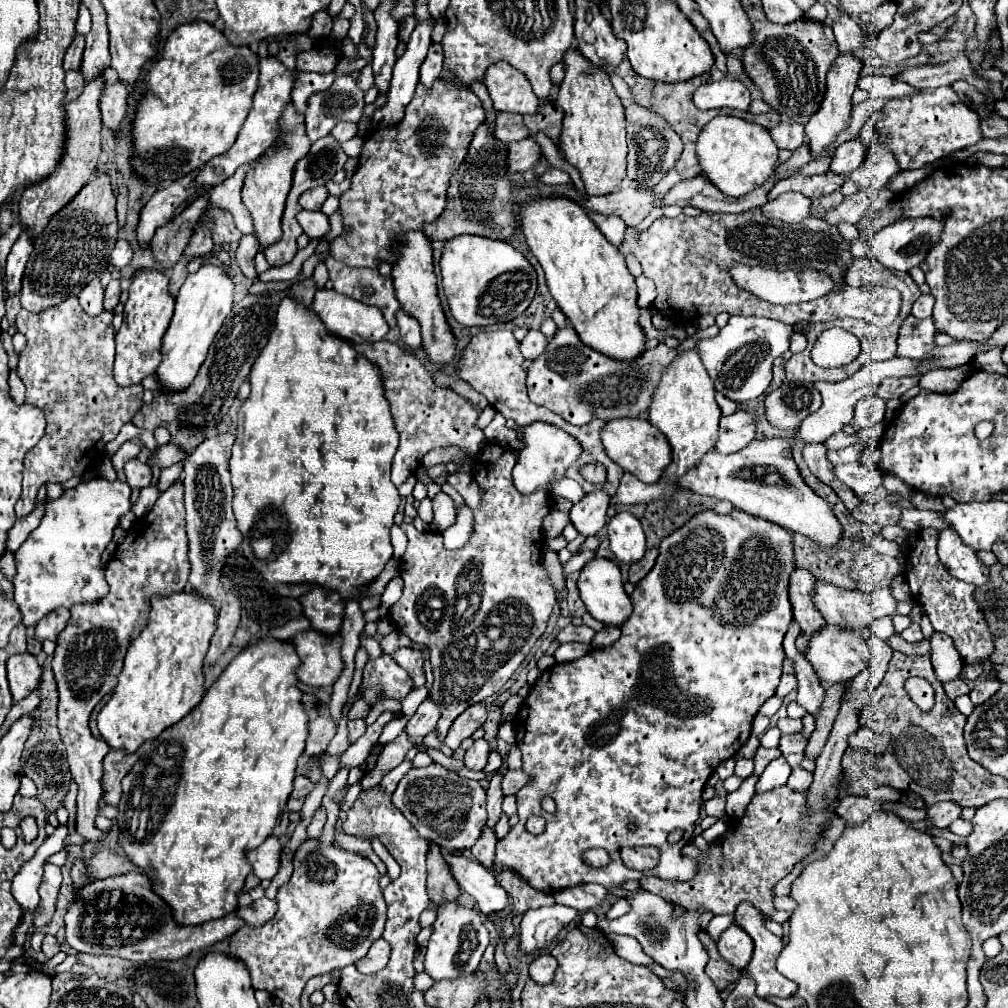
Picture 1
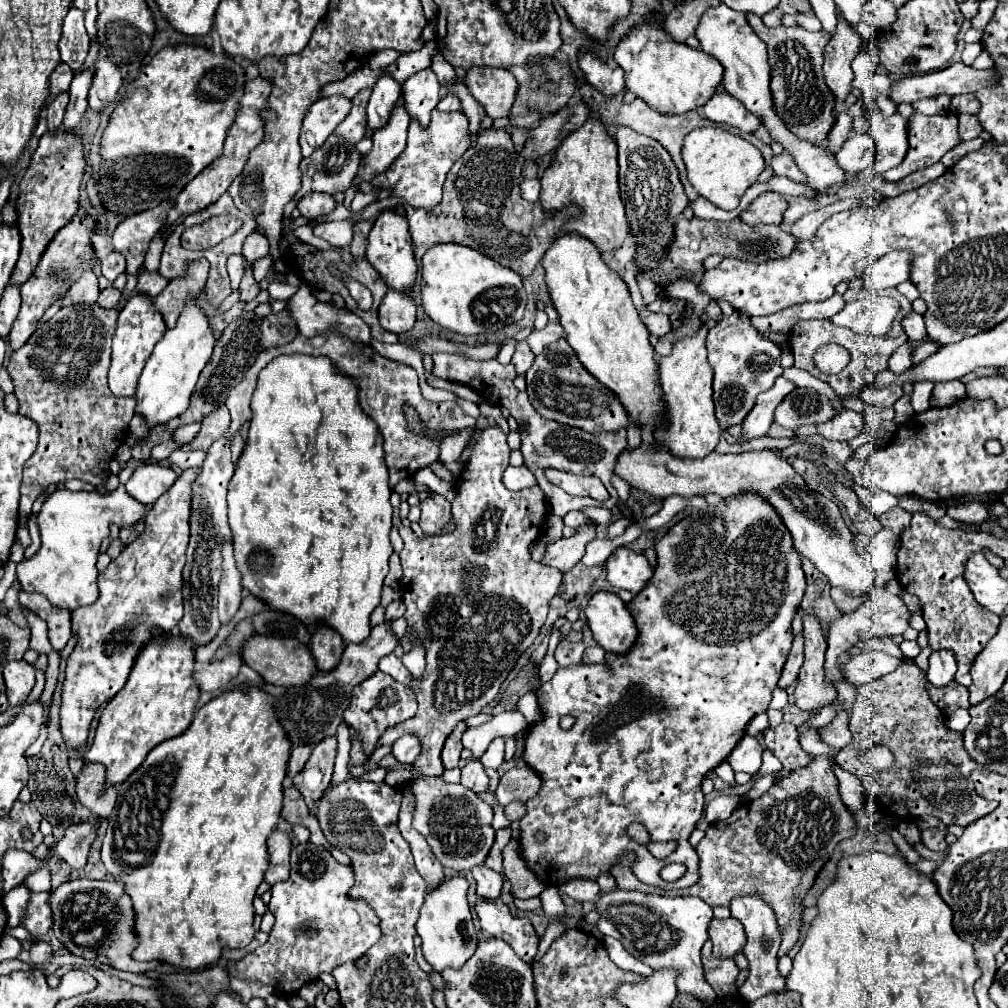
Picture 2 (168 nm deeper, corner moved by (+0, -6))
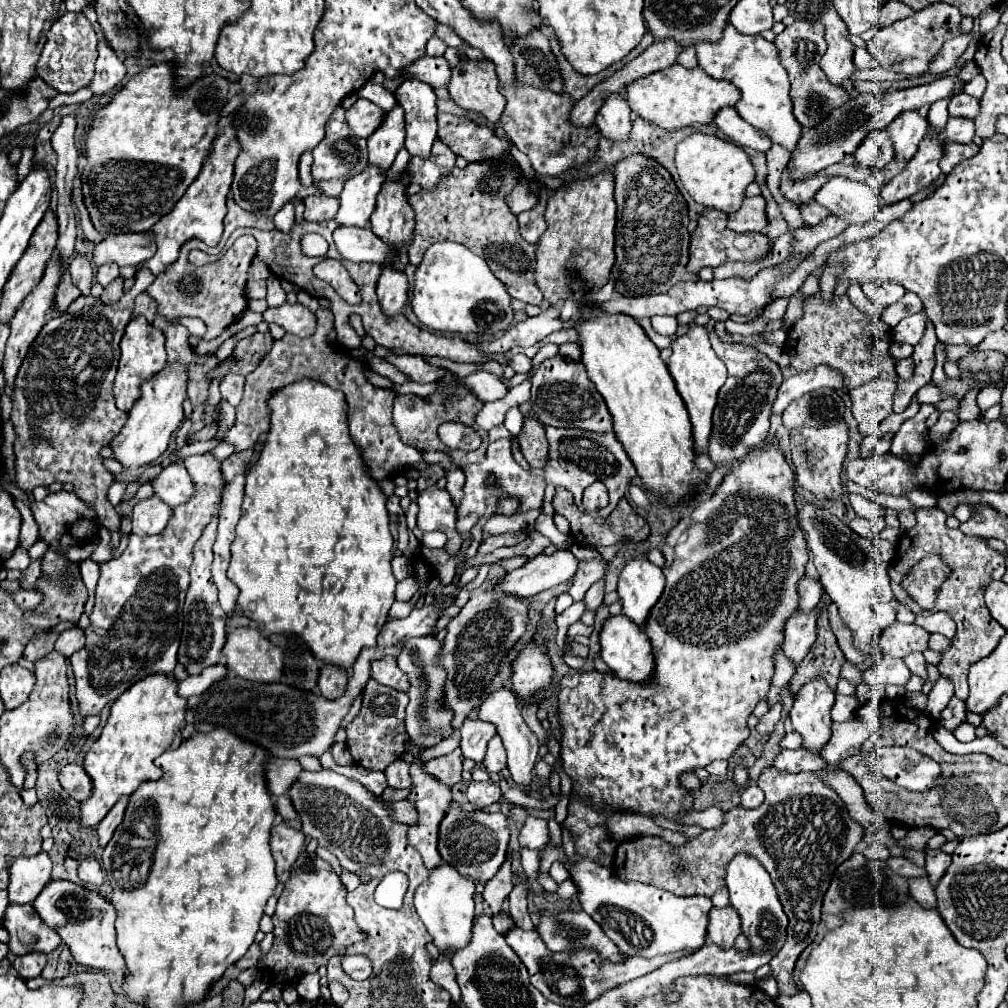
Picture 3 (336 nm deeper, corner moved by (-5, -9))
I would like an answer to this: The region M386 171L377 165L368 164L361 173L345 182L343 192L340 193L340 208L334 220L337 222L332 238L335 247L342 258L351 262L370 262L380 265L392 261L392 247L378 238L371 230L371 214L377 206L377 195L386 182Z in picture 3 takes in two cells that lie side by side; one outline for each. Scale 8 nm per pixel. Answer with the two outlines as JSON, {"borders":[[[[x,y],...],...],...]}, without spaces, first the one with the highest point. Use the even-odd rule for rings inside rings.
{"borders":[[[[368,164],[361,173],[345,182],[340,193],[340,208],[334,220],[338,225],[370,225],[371,214],[377,206],[377,195],[386,182],[386,171],[377,165]]],[[[335,226],[332,238],[342,258],[351,262],[380,265],[392,261],[392,247],[378,238],[371,227]]]]}

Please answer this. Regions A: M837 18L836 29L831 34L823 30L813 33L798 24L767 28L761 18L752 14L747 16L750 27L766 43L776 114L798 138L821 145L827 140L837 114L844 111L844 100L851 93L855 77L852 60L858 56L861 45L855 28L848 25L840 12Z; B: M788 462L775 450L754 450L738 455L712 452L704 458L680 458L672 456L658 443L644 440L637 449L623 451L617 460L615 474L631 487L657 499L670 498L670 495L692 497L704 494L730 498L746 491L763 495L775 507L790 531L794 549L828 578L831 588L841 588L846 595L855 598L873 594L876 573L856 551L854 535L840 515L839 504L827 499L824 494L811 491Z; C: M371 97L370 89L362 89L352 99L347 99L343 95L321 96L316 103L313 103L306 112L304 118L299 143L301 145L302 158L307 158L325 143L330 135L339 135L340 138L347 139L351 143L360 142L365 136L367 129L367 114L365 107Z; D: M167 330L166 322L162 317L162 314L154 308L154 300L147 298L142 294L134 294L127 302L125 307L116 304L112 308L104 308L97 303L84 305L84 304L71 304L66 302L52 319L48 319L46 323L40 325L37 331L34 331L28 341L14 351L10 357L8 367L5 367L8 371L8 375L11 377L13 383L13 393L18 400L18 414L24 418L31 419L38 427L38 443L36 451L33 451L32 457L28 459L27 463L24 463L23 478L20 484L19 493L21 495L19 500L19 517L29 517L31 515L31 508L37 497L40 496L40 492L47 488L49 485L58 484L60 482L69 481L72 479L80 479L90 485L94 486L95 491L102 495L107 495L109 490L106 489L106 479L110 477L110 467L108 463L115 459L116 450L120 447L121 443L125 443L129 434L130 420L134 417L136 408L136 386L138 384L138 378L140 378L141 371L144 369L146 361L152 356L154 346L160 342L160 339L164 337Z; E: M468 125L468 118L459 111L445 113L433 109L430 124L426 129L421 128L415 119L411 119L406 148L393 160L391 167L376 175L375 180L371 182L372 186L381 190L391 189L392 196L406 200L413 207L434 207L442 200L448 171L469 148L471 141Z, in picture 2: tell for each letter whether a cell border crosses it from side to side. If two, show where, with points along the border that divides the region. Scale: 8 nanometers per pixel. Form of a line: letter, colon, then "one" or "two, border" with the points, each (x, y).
A: two, border (831, 34), (823, 47), (822, 73), (824, 83), (835, 99), (834, 110), (837, 113)
B: one
C: two, border (351, 99), (351, 106), (347, 114), (333, 130), (334, 133)
D: two, border (122, 308), (117, 315), (106, 379), (113, 394), (118, 397), (133, 397)
E: one

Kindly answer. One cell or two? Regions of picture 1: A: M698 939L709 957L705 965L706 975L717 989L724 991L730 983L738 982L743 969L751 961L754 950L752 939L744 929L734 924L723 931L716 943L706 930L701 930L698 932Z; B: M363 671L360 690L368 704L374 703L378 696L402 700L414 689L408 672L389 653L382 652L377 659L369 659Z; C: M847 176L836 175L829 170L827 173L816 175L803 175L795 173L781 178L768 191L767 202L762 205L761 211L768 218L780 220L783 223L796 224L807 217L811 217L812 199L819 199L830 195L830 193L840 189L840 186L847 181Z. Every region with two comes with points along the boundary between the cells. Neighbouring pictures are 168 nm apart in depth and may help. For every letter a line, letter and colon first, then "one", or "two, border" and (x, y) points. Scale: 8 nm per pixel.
A: two, border (716, 943), (719, 954), (741, 973)
B: one
C: two, border (811, 200), (801, 192), (785, 191), (767, 201)

